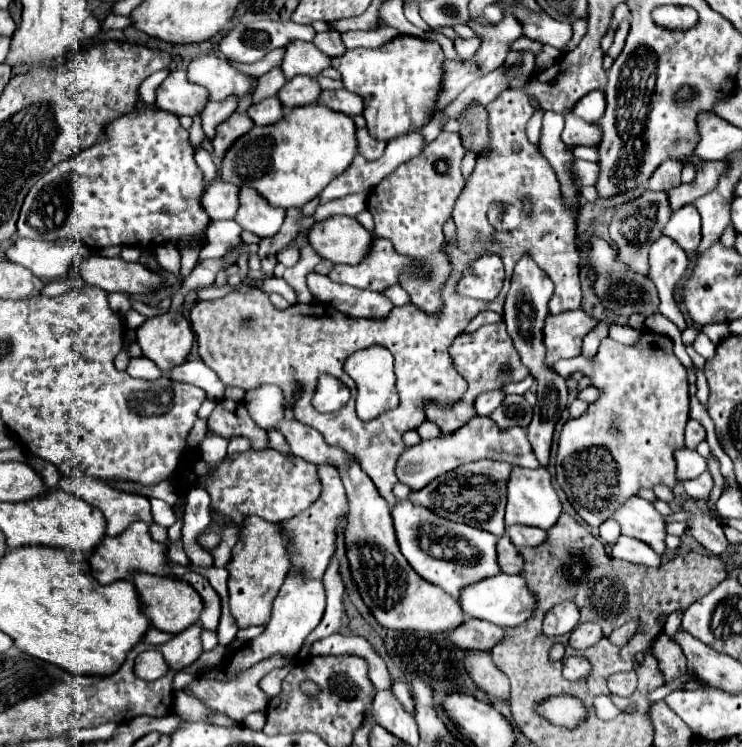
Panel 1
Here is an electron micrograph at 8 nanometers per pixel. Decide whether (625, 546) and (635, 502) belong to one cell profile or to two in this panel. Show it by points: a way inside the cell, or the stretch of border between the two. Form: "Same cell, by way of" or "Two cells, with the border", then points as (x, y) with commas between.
Two cells, with the border (621, 534), (628, 537), (633, 537), (634, 539), (646, 543), (646, 545), (649, 545), (659, 556), (661, 556)

